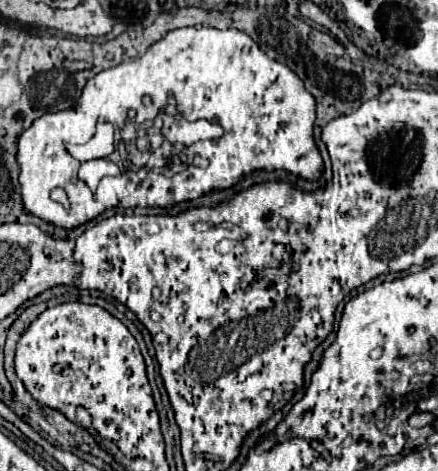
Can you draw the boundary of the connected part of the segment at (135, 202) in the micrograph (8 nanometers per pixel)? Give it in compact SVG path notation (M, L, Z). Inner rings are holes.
M213 27L175 29L151 45L145 55L89 79L73 109L47 113L21 133L17 163L23 207L47 223L73 229L105 209L171 207L179 201L197 199L211 189L235 185L243 173L253 169L287 169L303 179L317 179L323 161L313 141L313 123L315 99L305 91L303 81L287 65L269 59L249 35ZM177 111L187 113L187 119L201 115L219 123L225 131L223 137L197 143L185 153L171 151L165 141L153 149L151 137L161 133L163 117ZM97 121L109 121L117 137L149 139L125 147L125 161L119 165L121 175L101 179L93 197L91 189L77 177L81 163L71 157L55 132L63 129L63 137L93 137ZM159 165L169 171L159 171ZM55 187L69 193L69 209L51 201L49 193Z

